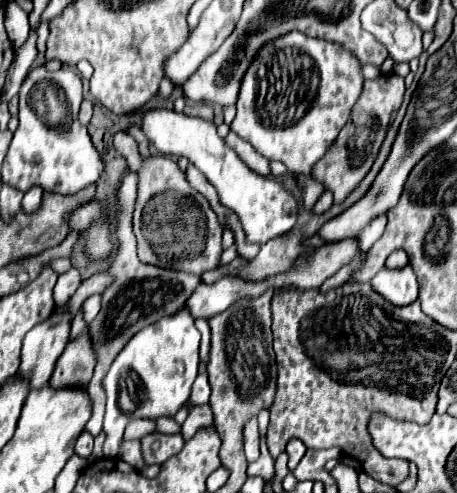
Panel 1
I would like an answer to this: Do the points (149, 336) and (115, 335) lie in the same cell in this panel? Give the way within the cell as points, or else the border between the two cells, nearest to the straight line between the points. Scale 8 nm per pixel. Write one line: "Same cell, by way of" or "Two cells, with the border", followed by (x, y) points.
Two cells, with the border (105, 414), (106, 394), (103, 388), (103, 380), (118, 353), (138, 331), (141, 331), (148, 325), (156, 324), (160, 319), (172, 316), (184, 308)

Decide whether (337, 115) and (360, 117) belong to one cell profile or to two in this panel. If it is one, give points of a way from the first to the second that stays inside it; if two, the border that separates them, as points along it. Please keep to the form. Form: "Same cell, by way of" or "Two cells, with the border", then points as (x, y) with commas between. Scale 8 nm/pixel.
Two cells, with the border (312, 176), (314, 165), (328, 152), (328, 149), (338, 138), (344, 125), (348, 122), (352, 107), (361, 97), (365, 80)

